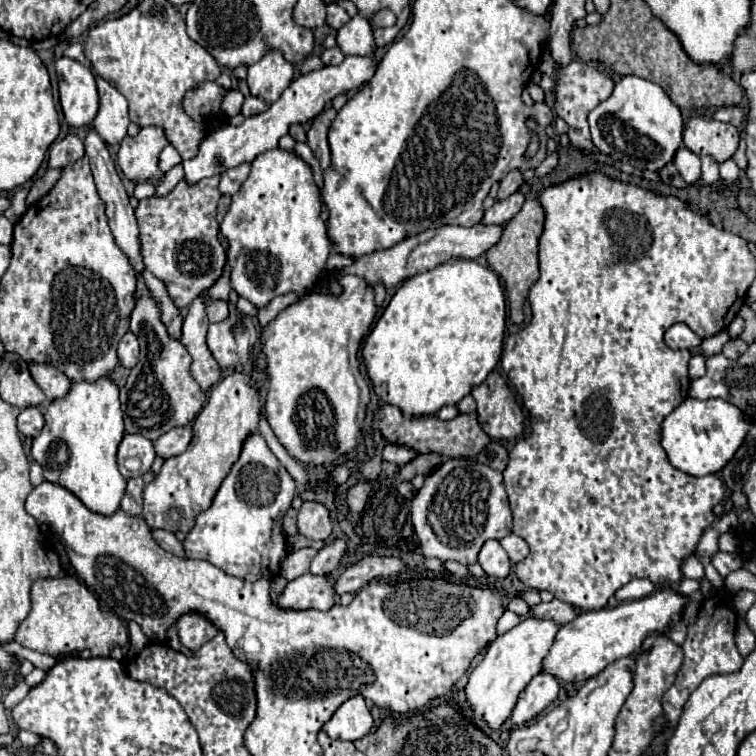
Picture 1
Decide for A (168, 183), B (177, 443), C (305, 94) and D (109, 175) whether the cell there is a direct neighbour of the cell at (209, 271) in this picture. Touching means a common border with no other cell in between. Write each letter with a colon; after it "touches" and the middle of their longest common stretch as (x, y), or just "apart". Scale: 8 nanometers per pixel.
A: touches (169, 192)
B: apart
C: touches (199, 180)
D: touches (141, 254)

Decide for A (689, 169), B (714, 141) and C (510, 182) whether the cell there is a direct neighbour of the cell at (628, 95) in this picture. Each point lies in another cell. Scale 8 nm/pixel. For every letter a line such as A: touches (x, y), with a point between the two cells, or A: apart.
A: touches (675, 153)
B: touches (682, 135)
C: apart

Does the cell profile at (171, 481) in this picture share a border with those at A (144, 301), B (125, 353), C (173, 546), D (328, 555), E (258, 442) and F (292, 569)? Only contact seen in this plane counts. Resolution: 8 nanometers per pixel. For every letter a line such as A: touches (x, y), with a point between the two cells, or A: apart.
A: touches (201, 408)
B: apart
C: touches (163, 529)
D: apart
E: touches (221, 483)
F: apart

